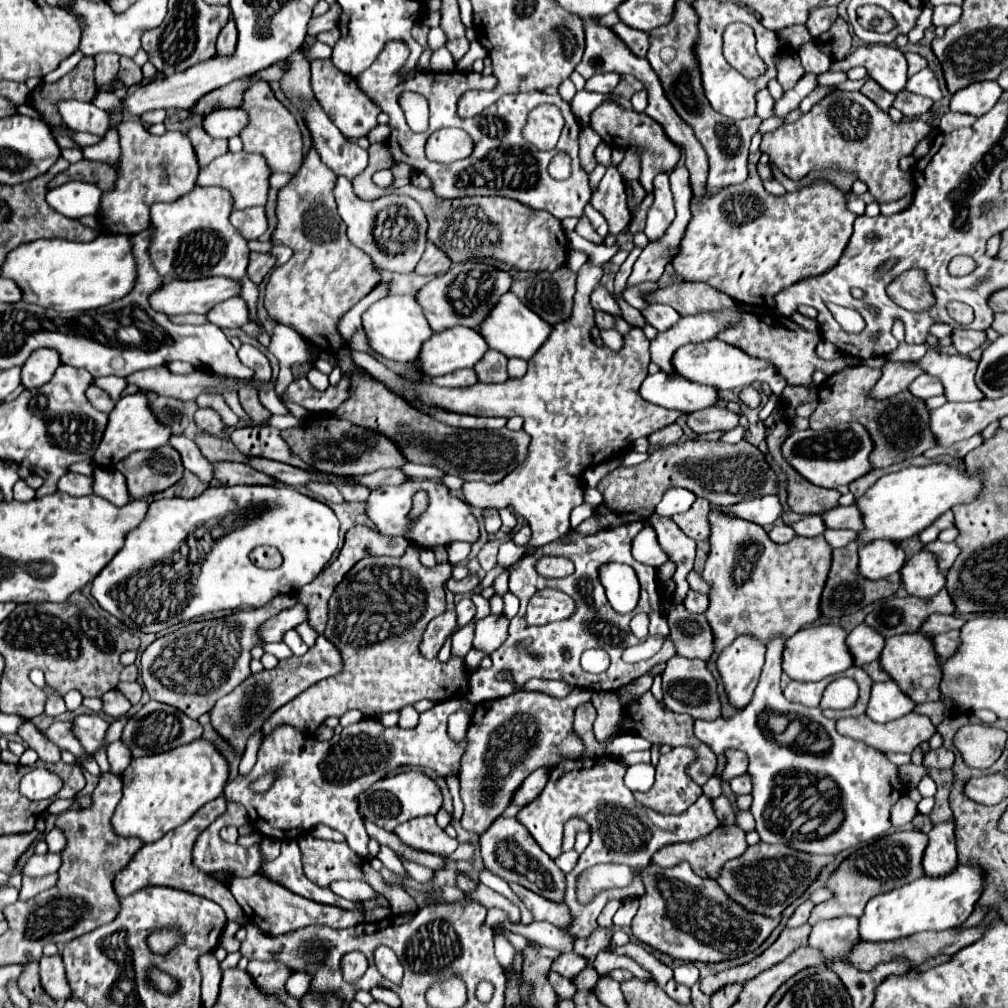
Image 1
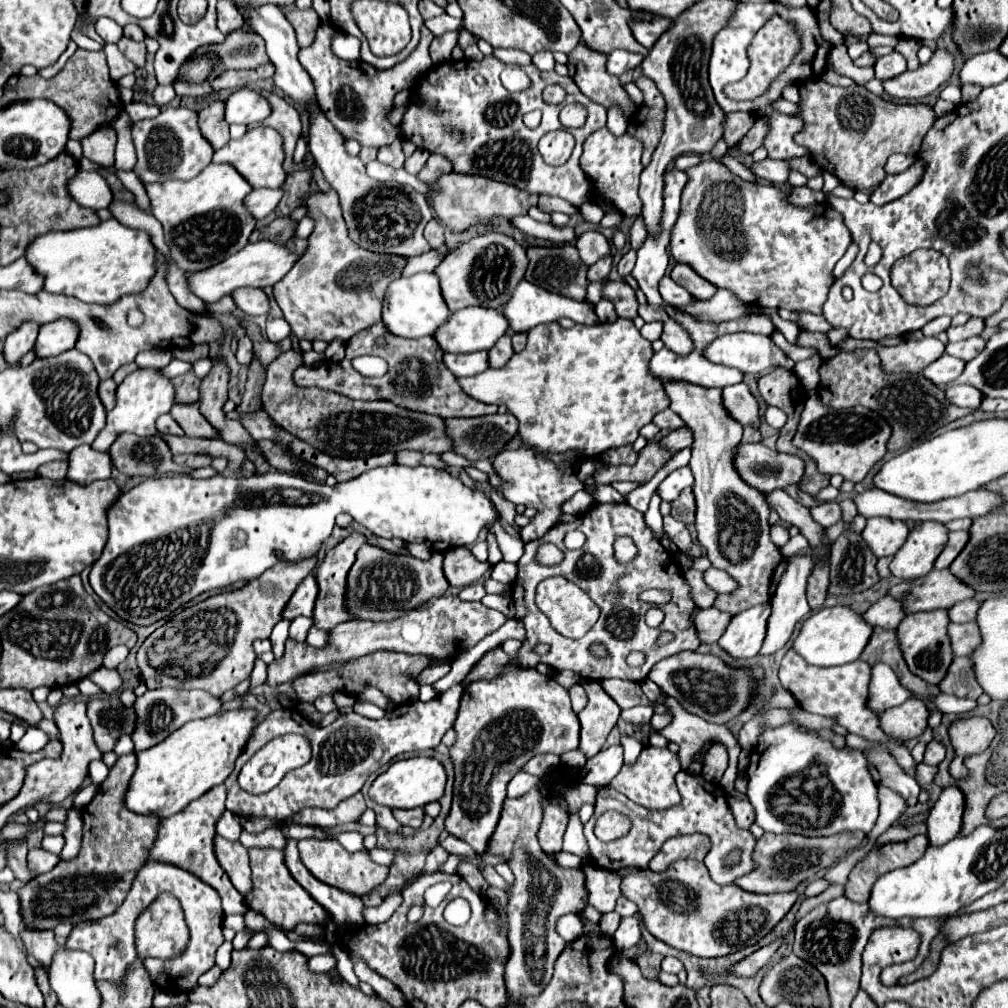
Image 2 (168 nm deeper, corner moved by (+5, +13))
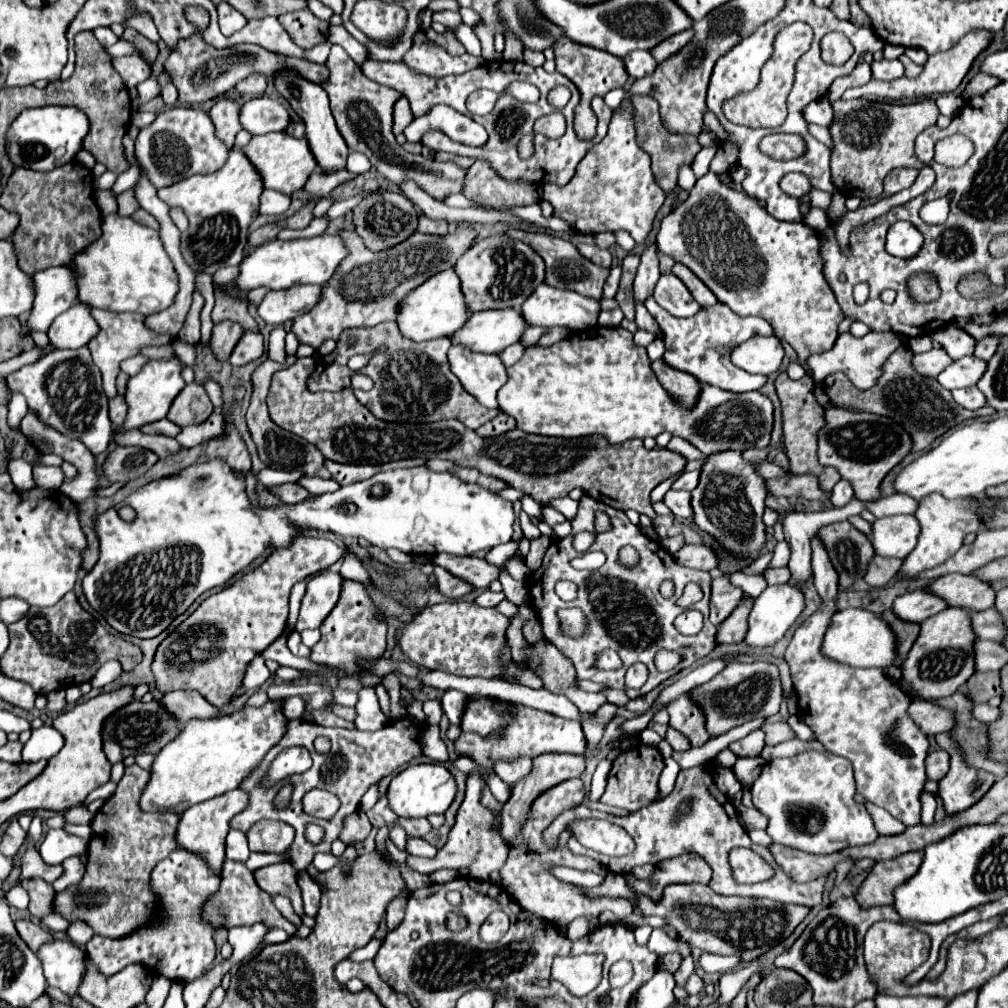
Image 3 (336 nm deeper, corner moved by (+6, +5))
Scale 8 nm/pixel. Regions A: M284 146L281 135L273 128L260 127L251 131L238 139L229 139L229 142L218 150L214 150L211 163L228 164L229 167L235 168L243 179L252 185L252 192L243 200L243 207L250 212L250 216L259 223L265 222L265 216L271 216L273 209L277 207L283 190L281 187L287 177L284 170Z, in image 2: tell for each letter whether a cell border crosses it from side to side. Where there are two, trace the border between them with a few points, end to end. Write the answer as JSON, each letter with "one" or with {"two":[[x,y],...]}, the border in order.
{"A":{"two":[[280,188],[260,187],[253,189]]}}

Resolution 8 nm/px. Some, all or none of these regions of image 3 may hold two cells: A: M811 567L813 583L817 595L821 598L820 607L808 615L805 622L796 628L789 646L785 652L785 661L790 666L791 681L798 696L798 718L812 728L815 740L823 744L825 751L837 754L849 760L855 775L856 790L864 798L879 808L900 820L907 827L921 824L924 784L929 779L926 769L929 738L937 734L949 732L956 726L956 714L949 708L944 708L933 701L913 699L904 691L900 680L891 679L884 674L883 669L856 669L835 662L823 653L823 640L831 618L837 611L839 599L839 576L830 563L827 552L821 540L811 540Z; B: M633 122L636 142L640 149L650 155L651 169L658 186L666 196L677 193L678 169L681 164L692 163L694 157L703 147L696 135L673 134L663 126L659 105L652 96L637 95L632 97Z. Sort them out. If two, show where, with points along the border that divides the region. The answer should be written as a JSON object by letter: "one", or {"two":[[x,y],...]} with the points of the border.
{"A":{"two":[[913,699],[907,708],[908,715],[929,737]]},"B":"one"}

